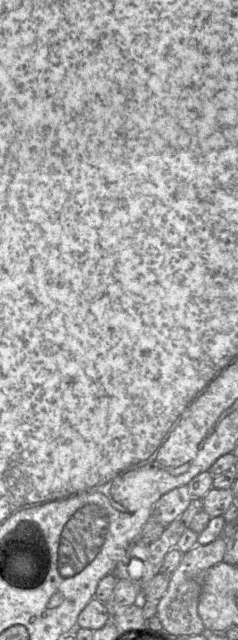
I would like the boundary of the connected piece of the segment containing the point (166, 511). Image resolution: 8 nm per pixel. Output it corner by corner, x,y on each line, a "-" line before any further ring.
186,485
170,490
161,496
152,508
150,519
168,526
187,509
192,496

